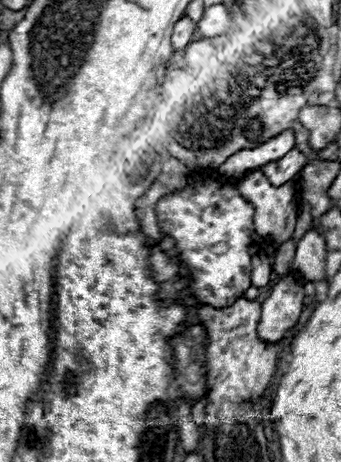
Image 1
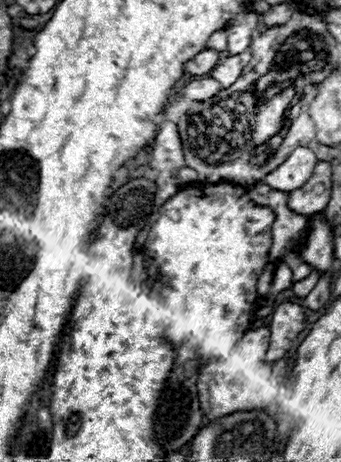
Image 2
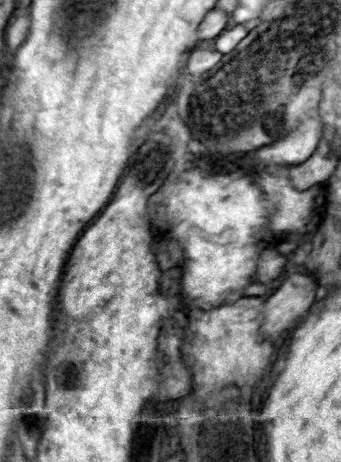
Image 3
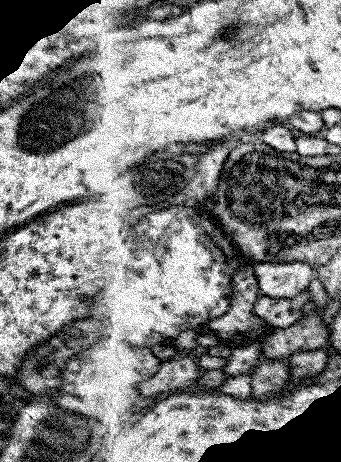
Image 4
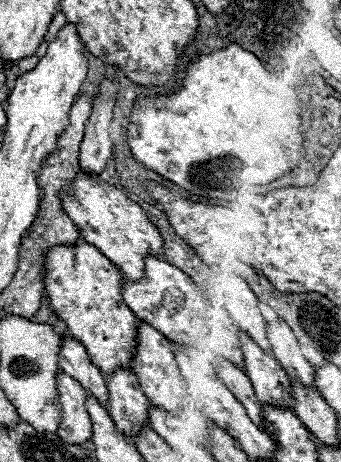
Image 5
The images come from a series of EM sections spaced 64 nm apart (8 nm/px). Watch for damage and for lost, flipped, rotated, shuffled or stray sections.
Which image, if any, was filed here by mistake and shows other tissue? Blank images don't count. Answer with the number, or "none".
5

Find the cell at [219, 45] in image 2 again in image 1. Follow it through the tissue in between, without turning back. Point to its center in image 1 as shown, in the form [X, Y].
[195, 9]

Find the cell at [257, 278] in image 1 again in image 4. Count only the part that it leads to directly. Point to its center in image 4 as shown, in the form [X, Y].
[186, 341]

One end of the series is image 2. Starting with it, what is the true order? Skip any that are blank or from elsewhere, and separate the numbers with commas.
2, 4, 3, 1

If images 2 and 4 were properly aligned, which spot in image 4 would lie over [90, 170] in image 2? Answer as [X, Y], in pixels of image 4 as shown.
[145, 126]

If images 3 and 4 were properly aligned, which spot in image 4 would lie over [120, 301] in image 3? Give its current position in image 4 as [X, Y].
[47, 283]

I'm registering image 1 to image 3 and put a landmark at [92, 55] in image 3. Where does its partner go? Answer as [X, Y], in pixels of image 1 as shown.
[69, 84]

